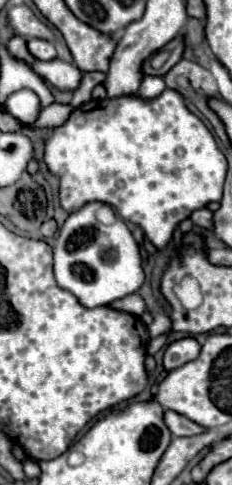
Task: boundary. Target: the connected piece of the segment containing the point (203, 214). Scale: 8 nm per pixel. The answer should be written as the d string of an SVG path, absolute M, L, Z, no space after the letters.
M207 207L197 209L195 213L191 213L191 221L203 229L211 229L211 211Z

